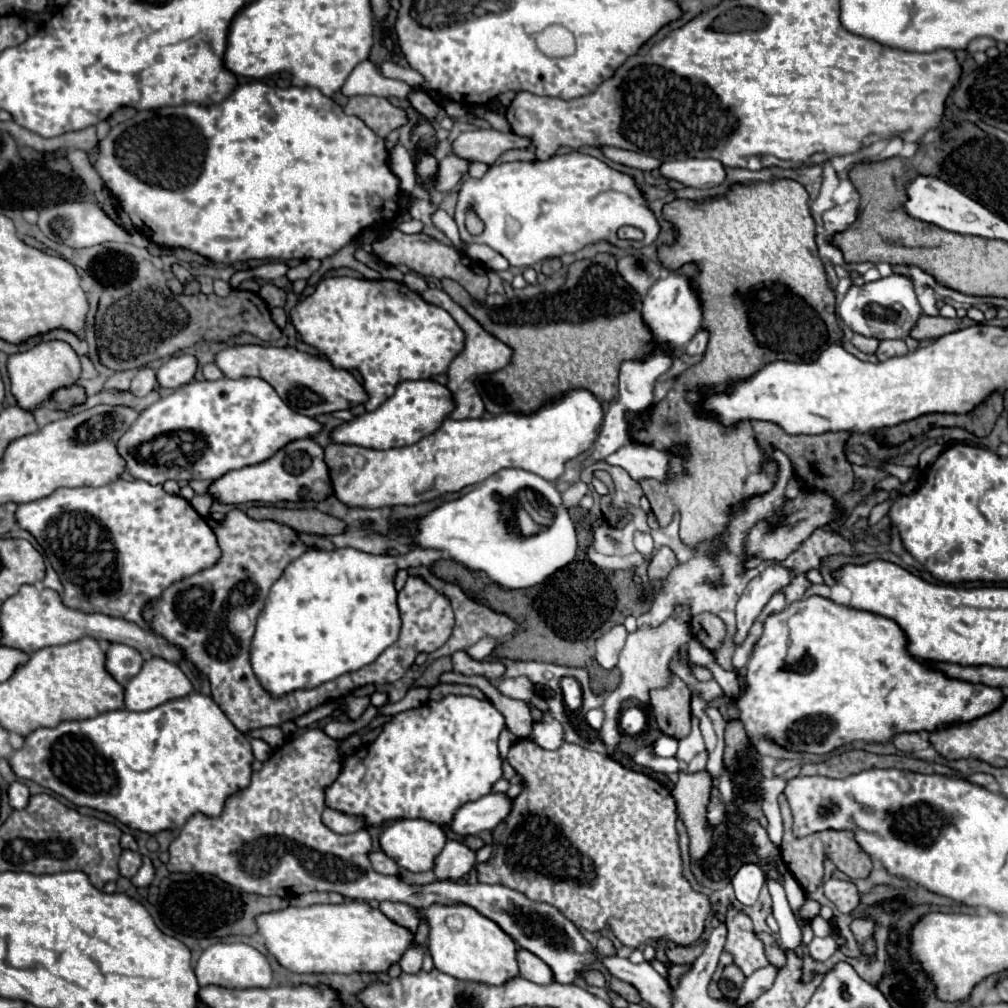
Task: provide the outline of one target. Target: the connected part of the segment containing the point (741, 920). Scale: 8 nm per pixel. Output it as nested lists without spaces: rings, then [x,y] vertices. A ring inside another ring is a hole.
[[[729,910],[725,922],[729,926],[725,950],[733,954],[735,964],[743,970],[743,974],[749,976],[755,970],[765,968],[769,962],[765,958],[765,950],[763,950],[761,940],[757,940],[757,936],[753,932],[749,916]]]

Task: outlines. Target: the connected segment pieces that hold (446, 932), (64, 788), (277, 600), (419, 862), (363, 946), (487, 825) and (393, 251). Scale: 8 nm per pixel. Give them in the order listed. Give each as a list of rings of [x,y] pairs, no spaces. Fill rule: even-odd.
[[[431,904],[429,908],[417,908],[417,912],[419,918],[425,918],[429,924],[427,948],[437,970],[453,974],[453,978],[489,982],[489,986],[497,986],[497,982],[505,982],[505,978],[519,974],[515,942],[493,920],[481,916],[475,908],[467,904]]]
[[[191,692],[183,698],[175,698],[169,700],[161,706],[155,706],[153,710],[147,712],[129,712],[129,710],[113,710],[113,712],[103,712],[95,718],[87,718],[87,720],[71,720],[71,722],[61,722],[55,728],[37,728],[31,734],[25,736],[25,744],[23,748],[15,750],[9,758],[7,758],[13,774],[21,780],[33,780],[43,788],[49,788],[51,792],[67,798],[69,802],[73,802],[75,806],[89,806],[101,812],[111,814],[113,818],[117,818],[119,822],[123,822],[125,826],[133,828],[133,830],[141,830],[147,834],[157,834],[161,830],[173,830],[173,828],[181,828],[185,824],[185,818],[189,818],[189,814],[221,814],[221,806],[225,806],[225,798],[229,794],[233,794],[233,790],[241,790],[241,786],[245,786],[245,782],[249,782],[251,778],[251,744],[247,740],[245,734],[241,734],[231,722],[229,718],[225,718],[225,714],[221,712],[221,708],[215,704],[215,700],[207,694],[201,692]]]
[[[335,548],[335,550],[307,550],[297,560],[293,560],[283,576],[271,586],[265,606],[259,612],[255,634],[251,640],[249,662],[259,680],[259,684],[273,696],[281,698],[295,690],[311,690],[347,672],[355,672],[389,648],[401,630],[401,616],[397,608],[395,594],[395,574],[401,568],[431,566],[443,554],[437,550],[415,548],[407,554],[369,554],[355,548]]]
[[[395,820],[379,832],[381,850],[393,858],[399,868],[411,872],[429,870],[429,866],[433,866],[433,854],[437,854],[445,842],[445,832],[427,820]]]
[[[349,900],[343,904],[315,904],[315,906],[287,906],[281,910],[273,912],[263,912],[255,916],[257,924],[257,934],[263,936],[265,948],[271,956],[277,958],[281,966],[285,966],[291,972],[307,974],[307,972],[339,972],[339,974],[349,974],[349,972],[387,972],[387,968],[393,962],[399,962],[407,946],[413,946],[413,934],[405,930],[403,926],[397,926],[395,922],[389,922],[381,914],[381,910],[371,908],[367,902],[357,902]]]
[[[487,794],[475,802],[463,804],[453,814],[453,820],[441,828],[461,836],[493,830],[493,826],[497,826],[497,822],[505,820],[505,814],[509,814],[511,802],[513,800],[505,794]]]
[[[391,230],[387,238],[373,242],[373,254],[389,266],[403,264],[403,266],[415,270],[417,274],[435,276],[435,278],[451,278],[451,280],[459,282],[479,302],[483,302],[485,296],[487,296],[487,286],[489,286],[487,268],[481,262],[471,260],[463,252],[459,252],[455,248],[449,248],[445,244],[439,244],[425,234],[401,234],[399,230]]]

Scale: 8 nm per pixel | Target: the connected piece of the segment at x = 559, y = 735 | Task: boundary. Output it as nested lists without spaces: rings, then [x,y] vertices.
[[[545,718],[533,726],[533,734],[529,738],[533,738],[533,742],[545,750],[557,750],[565,742],[563,734],[563,726],[555,718]]]

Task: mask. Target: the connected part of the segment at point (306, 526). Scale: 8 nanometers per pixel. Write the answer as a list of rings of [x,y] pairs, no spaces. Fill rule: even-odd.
[[[251,506],[247,510],[247,516],[253,520],[273,520],[283,526],[293,528],[295,532],[307,532],[307,534],[339,534],[343,532],[343,522],[323,514],[315,508],[309,510],[287,510],[287,508],[275,508],[275,506]]]

